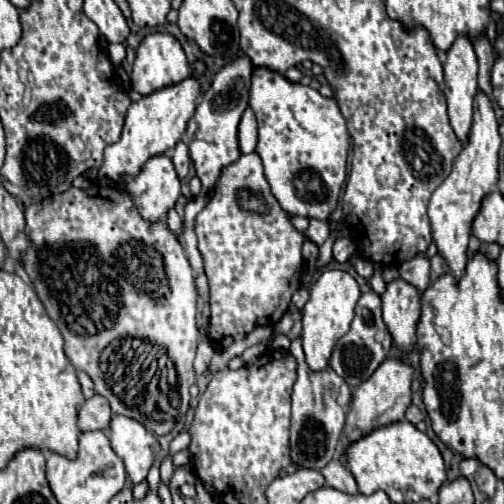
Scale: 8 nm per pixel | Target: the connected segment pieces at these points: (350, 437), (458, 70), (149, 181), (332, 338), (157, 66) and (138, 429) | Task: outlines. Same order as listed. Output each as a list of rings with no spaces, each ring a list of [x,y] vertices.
[[[386,358],[376,368],[376,372],[354,390],[350,412],[346,418],[344,446],[362,438],[366,432],[374,430],[376,426],[384,426],[388,422],[398,422],[404,418],[406,408],[412,404],[412,376],[414,376],[414,368],[410,364],[404,364],[398,358]]]
[[[460,34],[446,52],[444,82],[446,82],[444,94],[446,94],[450,124],[458,136],[458,140],[466,142],[468,132],[470,132],[470,124],[472,124],[472,102],[474,102],[474,94],[478,92],[478,58],[474,54],[472,40],[466,34]]]
[[[166,154],[148,158],[148,162],[144,162],[144,170],[126,184],[126,192],[134,198],[146,220],[164,220],[166,210],[174,208],[180,196],[180,178],[172,160]]]
[[[324,270],[310,286],[310,298],[302,308],[302,344],[312,370],[324,370],[338,338],[342,338],[354,318],[354,306],[360,298],[358,282],[344,270]]]
[[[154,32],[148,34],[138,50],[136,50],[136,60],[134,60],[134,68],[132,68],[132,88],[138,90],[142,96],[150,94],[152,90],[160,90],[172,82],[180,82],[190,74],[190,66],[188,66],[188,58],[180,46],[180,42],[168,34],[168,32]]]
[[[114,414],[110,420],[110,444],[114,452],[124,460],[128,478],[132,484],[138,484],[146,478],[150,466],[156,460],[158,440],[134,418]]]

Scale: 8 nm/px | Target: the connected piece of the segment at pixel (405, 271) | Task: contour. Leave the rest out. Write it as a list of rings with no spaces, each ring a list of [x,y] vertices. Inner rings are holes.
[[[416,254],[416,258],[410,258],[398,268],[400,276],[416,286],[418,290],[424,290],[430,284],[430,260],[426,254]]]

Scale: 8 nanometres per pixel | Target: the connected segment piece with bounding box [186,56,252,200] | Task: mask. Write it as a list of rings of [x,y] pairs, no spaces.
[[[238,56],[232,62],[224,64],[214,76],[212,86],[202,94],[202,102],[198,102],[196,112],[188,122],[186,142],[190,148],[190,158],[194,162],[196,174],[202,180],[202,192],[206,200],[208,200],[208,194],[216,186],[220,170],[240,156],[238,124],[240,124],[242,112],[248,106],[250,78],[252,78],[252,62],[248,56]]]

